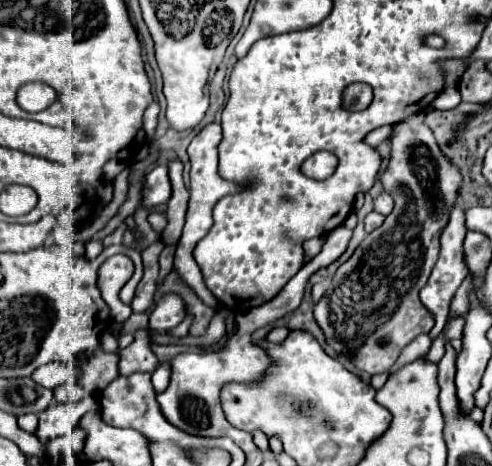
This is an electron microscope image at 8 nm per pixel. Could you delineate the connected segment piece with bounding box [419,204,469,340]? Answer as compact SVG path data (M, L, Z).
M455 204L453 208L451 208L451 216L449 216L449 222L447 222L447 226L443 228L443 234L441 234L441 250L439 250L439 260L437 260L437 264L435 264L435 268L433 268L433 272L431 272L431 276L429 276L429 282L423 286L423 290L419 292L419 296L421 296L421 302L435 314L435 326L433 326L433 330L429 332L431 334L431 338L435 340L437 338L437 334L443 330L443 326L445 326L449 311L451 298L455 296L455 290L461 286L461 282L463 282L463 278L467 278L467 266L465 266L465 262L463 262L463 238L465 238L465 214L463 214L463 210Z

